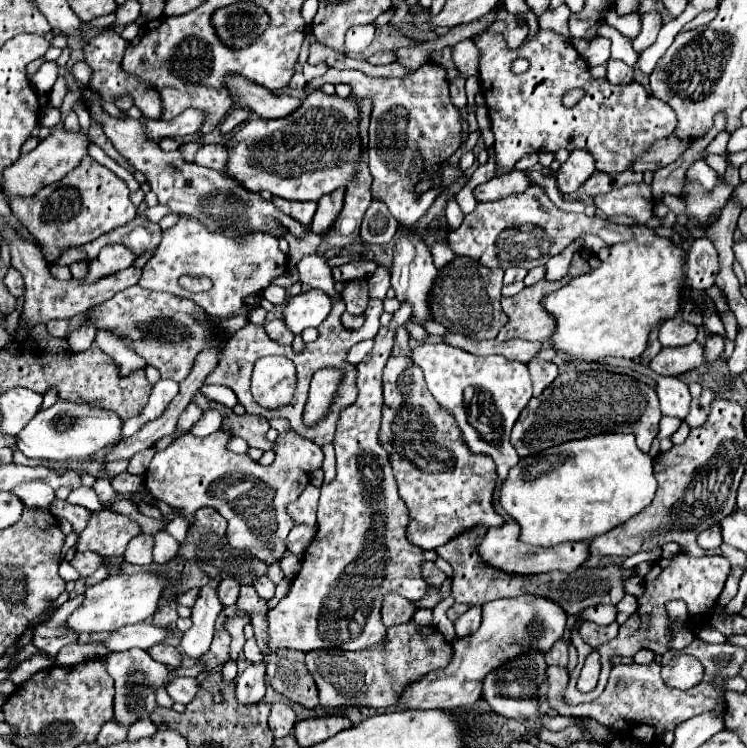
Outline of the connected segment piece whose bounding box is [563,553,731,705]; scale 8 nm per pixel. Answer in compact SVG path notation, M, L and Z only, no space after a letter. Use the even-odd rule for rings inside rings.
M675 555L671 559L657 559L653 565L651 565L651 571L645 575L645 581L643 581L643 595L637 599L639 603L639 609L637 609L637 615L635 615L635 621L627 621L625 625L619 627L619 635L603 645L599 645L597 649L593 649L591 645L587 645L579 631L573 629L571 631L571 643L577 647L579 651L579 663L577 667L573 669L573 673L569 675L569 685L567 689L563 691L563 701L569 703L569 705L579 705L579 703L585 703L585 701L593 701L597 699L605 685L607 685L607 677L609 677L609 671L611 671L611 665L609 665L609 657L611 655L625 655L625 657L633 657L639 649L647 649L647 651L653 651L655 655L663 655L667 649L669 649L669 643L671 643L671 637L673 637L673 627L675 623L669 619L667 615L667 609L665 609L665 603L671 601L671 599L681 599L687 603L687 611L689 611L689 627L691 631L695 631L699 627L699 623L703 621L703 617L707 617L705 613L709 613L715 605L717 605L717 597L719 593L723 591L725 587L725 581L727 581L727 575L731 571L731 563L727 557L691 557L691 555ZM593 651L599 653L601 657L601 675L599 675L599 683L597 687L583 695L577 691L577 677L579 677L579 671L585 663L585 657L591 655Z

